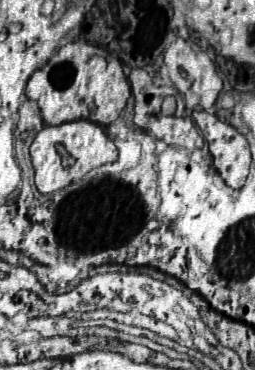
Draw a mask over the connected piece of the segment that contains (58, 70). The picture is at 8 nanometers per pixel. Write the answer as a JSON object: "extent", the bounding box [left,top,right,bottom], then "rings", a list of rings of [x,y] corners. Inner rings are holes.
{"extent":[26,42,130,126],"rings":[[[80,42],[62,46],[40,70],[32,74],[26,86],[26,96],[34,100],[46,124],[62,124],[78,118],[108,126],[120,114],[130,98],[130,84],[124,76],[122,64],[108,50]]]}

